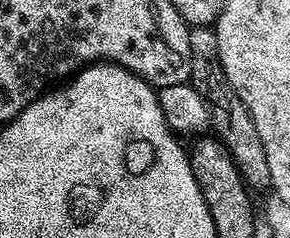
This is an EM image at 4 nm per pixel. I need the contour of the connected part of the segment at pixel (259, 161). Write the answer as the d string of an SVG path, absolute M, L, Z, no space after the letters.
M211 26L194 27L189 30L190 49L192 50L192 77L190 84L202 97L208 110L210 127L215 138L227 147L232 154L232 160L240 171L240 176L253 192L268 191L272 186L270 181L270 165L266 162L266 149L262 149L262 137L258 137L258 128L242 105L238 93L226 81L222 61L218 57L218 37Z

